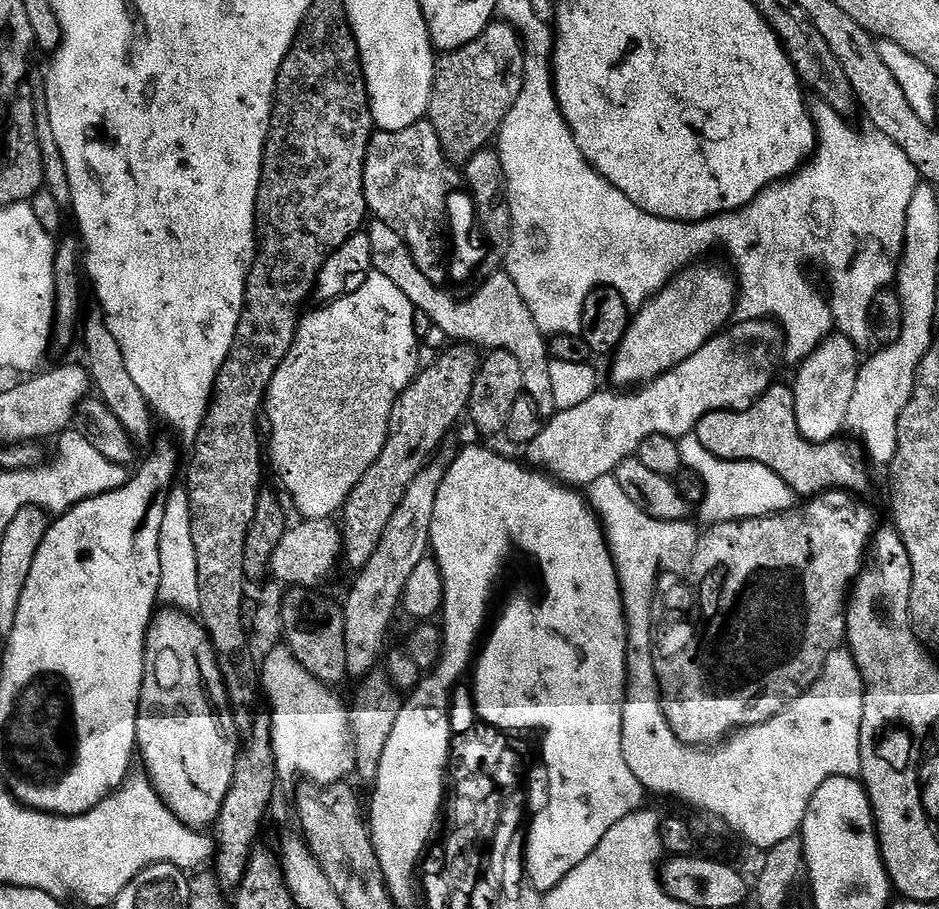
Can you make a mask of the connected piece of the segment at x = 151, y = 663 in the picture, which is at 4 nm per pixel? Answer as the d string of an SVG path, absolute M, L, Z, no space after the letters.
M184 610L157 611L152 617L152 625L148 627L148 641L144 643L144 685L140 691L140 709L136 715L136 743L138 745L139 759L144 759L144 768L147 779L151 780L156 793L160 795L164 805L179 818L182 823L197 830L207 829L215 825L222 810L223 800L231 789L234 778L235 764L239 760L242 751L242 736L239 736L238 725L234 715L234 709L228 702L228 690L224 687L224 679L220 673L220 663L216 660L216 649L212 646L212 640L208 637L208 631L204 629L199 619L191 620L189 613Z

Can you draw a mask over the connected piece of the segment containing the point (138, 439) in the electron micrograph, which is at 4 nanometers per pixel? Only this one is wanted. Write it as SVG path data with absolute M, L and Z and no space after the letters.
M98 310L93 312L94 314L87 320L85 328L84 325L82 328L89 377L95 391L96 388L98 390L99 399L110 407L111 413L122 422L122 426L126 427L127 432L132 435L133 441L137 445L143 446L148 439L150 439L149 441L153 439L152 420L154 421L154 413L152 407L149 406L142 390L139 390L135 385L134 378L130 377L130 372L126 370L121 347L118 346L117 339L111 334L103 313Z

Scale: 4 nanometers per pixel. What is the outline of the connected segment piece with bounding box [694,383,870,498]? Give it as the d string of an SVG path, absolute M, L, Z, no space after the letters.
M773 383L759 400L741 412L726 411L706 414L696 423L694 434L698 442L702 442L702 446L706 446L706 450L710 450L710 454L714 454L719 460L758 462L774 470L774 474L778 474L778 478L782 478L782 482L786 482L786 486L790 486L800 498L819 497L827 493L824 492L827 488L849 488L852 492L864 492L868 488L870 464L861 445L856 442L852 442L852 445L843 444L843 439L840 438L828 440L825 444L811 444L798 428L792 389L788 386L783 388L782 385Z

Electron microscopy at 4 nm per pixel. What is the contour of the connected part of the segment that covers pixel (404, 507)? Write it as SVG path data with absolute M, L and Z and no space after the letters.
M429 462L425 464L424 469L414 478L414 482L410 482L406 494L402 494L402 502L398 502L398 506L394 510L394 514L390 518L390 522L370 558L370 562L366 562L366 566L359 569L357 576L360 577L353 582L352 589L348 592L348 597L342 600L344 625L346 626L346 666L348 667L348 676L351 679L354 678L353 681L359 682L363 680L369 672L379 665L376 664L379 660L381 663L382 657L386 652L384 639L388 636L388 627L391 626L396 612L398 616L398 609L404 599L406 578L410 578L414 566L418 566L418 562L422 562L429 555L432 542L430 526L434 518L434 502L438 498L438 490L442 486L442 478L448 473L447 463L436 463Z

